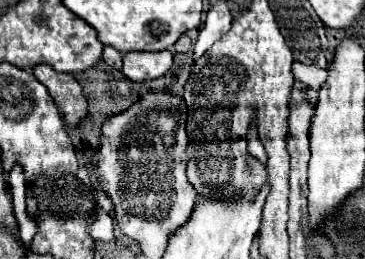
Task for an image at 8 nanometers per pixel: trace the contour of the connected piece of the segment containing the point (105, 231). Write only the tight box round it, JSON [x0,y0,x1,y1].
[90,197,116,241]

